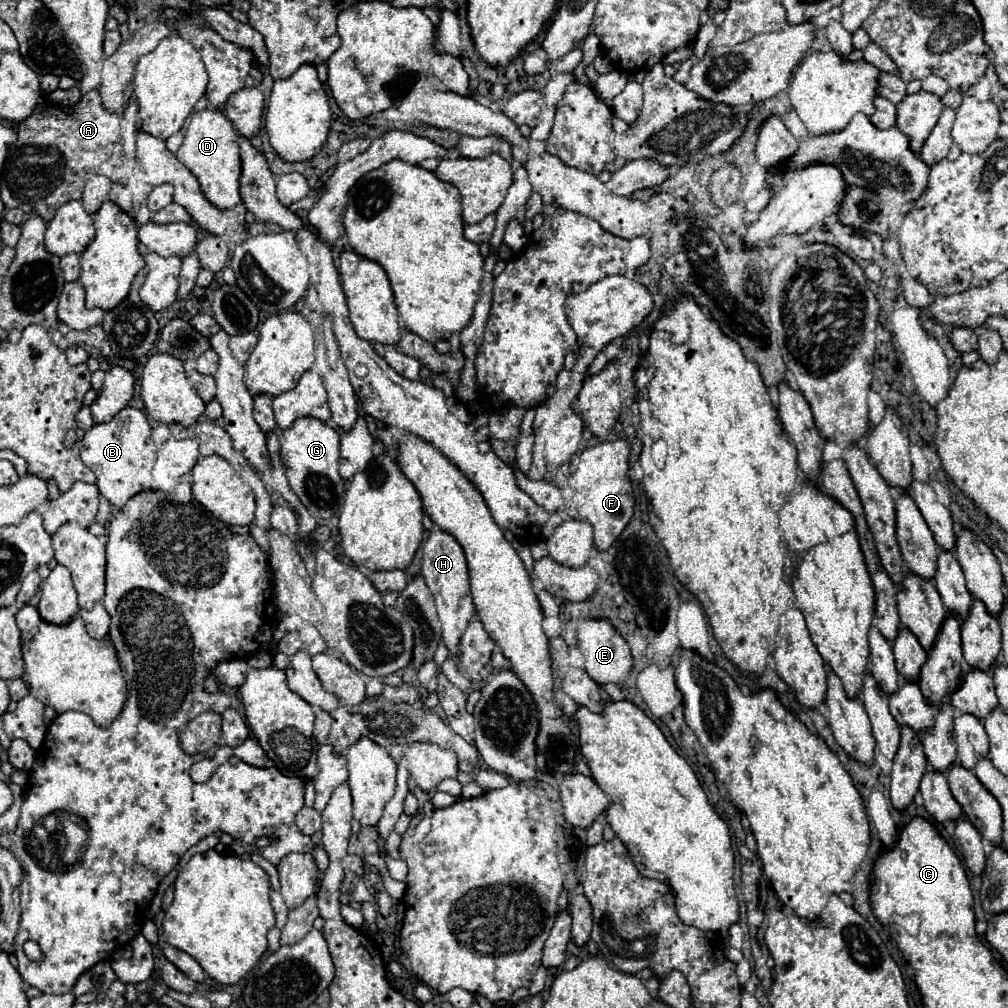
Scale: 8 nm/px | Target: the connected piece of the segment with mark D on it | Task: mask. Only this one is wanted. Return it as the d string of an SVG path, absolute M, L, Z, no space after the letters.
M206 108L202 112L194 112L192 120L186 126L186 136L182 146L176 152L176 158L198 178L202 192L206 198L218 208L234 208L242 202L240 196L240 174L242 174L242 158L236 140L236 130L232 122L224 116L222 110Z

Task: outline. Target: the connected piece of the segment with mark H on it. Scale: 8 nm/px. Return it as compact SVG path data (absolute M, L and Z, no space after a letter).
M436 528L426 538L426 542L422 544L422 576L436 598L436 608L442 622L442 644L446 644L450 652L456 656L460 652L460 638L476 610L468 588L468 564L462 548L458 546L452 534Z

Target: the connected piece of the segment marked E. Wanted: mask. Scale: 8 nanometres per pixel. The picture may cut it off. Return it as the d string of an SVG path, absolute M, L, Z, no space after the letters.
M584 620L578 626L578 646L568 653L568 664L586 670L596 684L620 684L622 676L634 668L628 642L616 634L610 620Z

